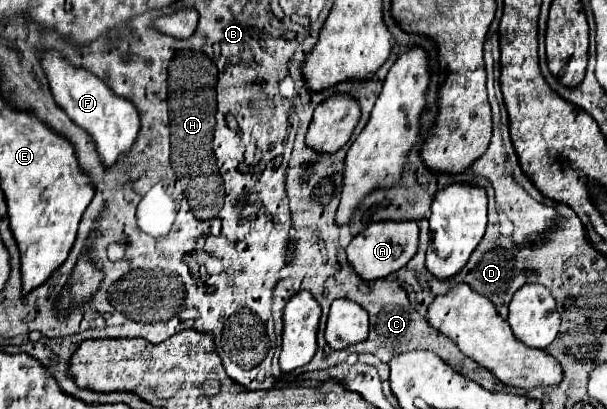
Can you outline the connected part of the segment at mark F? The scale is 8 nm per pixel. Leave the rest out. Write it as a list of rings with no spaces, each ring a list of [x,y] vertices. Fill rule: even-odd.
[[[49,52],[43,56],[43,68],[49,78],[49,86],[51,86],[55,102],[67,112],[67,116],[77,126],[81,126],[93,138],[103,166],[111,168],[121,160],[121,156],[129,154],[129,150],[133,148],[133,144],[137,140],[139,128],[141,128],[139,112],[137,112],[135,104],[113,94],[91,72],[87,72],[83,68],[69,66],[57,52]]]

